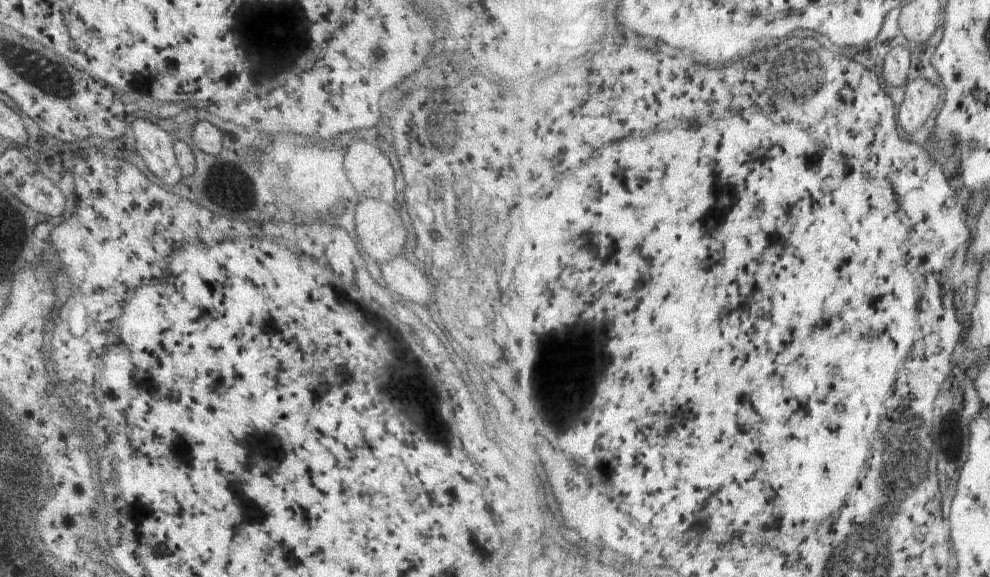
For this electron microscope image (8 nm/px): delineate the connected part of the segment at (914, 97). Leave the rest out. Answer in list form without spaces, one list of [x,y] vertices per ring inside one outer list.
[[[916,78],[906,86],[906,100],[900,112],[900,124],[908,134],[916,134],[942,100],[942,90],[926,78]]]

